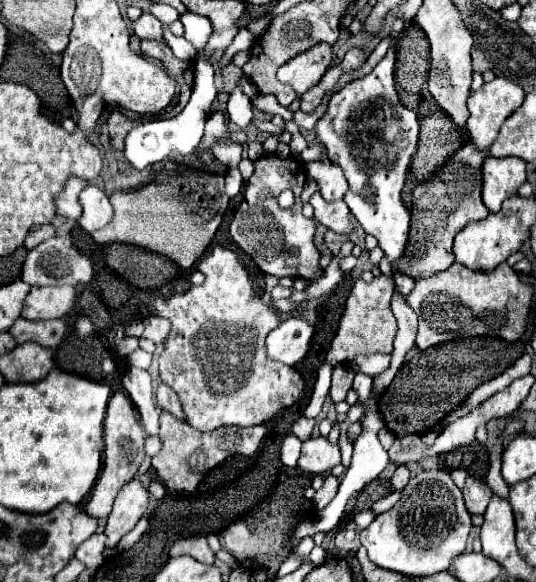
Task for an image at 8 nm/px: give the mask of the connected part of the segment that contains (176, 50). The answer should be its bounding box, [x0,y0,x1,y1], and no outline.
[165,26,195,60]

